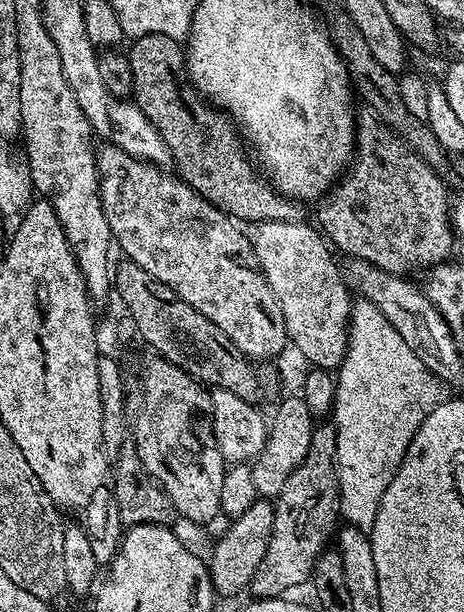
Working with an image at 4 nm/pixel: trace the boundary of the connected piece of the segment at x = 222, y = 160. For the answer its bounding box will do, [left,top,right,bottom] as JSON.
[128,34,303,223]

